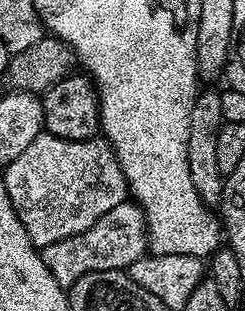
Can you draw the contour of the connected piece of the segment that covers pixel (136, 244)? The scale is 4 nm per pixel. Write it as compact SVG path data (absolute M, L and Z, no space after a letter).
M127 200L104 212L104 216L100 216L100 220L92 224L92 228L41 247L41 252L44 264L48 264L52 276L56 276L63 288L73 286L85 274L122 272L136 260L147 257L146 220L138 203Z

